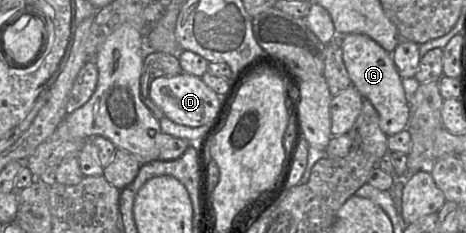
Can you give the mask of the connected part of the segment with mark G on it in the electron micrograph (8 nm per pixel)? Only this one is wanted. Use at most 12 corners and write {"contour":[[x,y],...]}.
{"contour":[[365,34],[340,39],[354,86],[388,136],[407,129],[409,94],[392,52]]}

